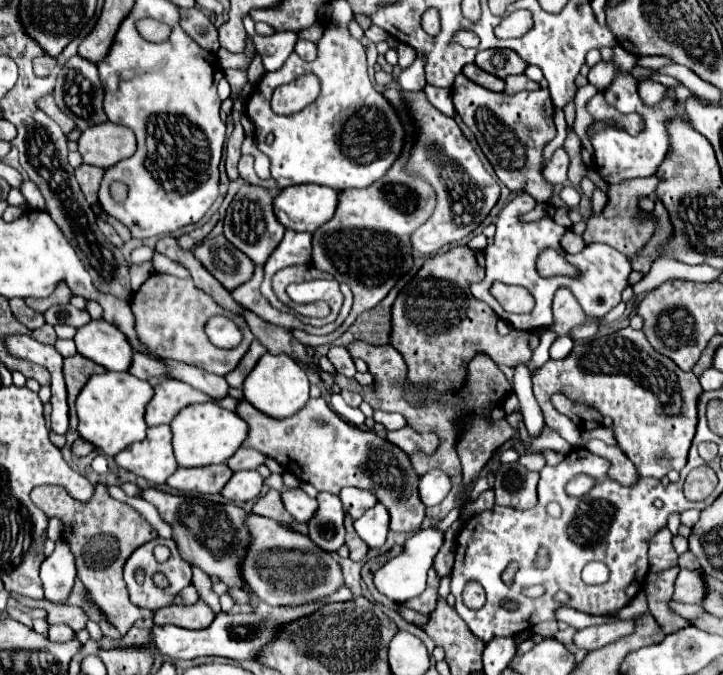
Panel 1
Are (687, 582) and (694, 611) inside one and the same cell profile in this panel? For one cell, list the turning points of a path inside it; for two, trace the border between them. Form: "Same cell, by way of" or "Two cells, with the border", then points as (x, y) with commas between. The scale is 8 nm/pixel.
Two cells, with the border (672, 598), (674, 601), (677, 602), (682, 602), (685, 604), (696, 604), (702, 606)

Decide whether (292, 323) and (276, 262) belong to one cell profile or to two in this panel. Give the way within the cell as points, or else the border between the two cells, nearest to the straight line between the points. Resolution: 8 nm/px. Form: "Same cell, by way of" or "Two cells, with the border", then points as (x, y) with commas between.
Two cells, with the border (263, 266), (264, 280), (261, 284), (262, 295), (270, 302), (270, 305), (272, 305), (272, 307), (275, 307), (277, 310), (283, 312), (291, 312)

